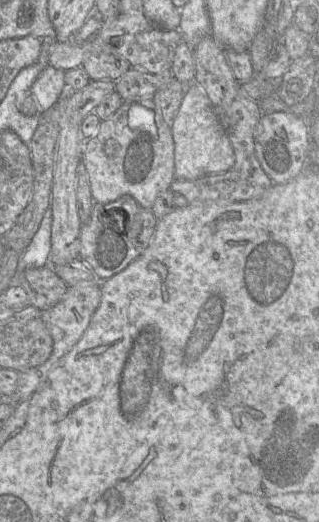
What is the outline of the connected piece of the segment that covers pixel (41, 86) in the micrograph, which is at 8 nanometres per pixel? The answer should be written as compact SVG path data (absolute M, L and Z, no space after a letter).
M47 66L33 83L30 92L37 105L37 114L41 114L54 106L59 100L65 86L65 72Z

